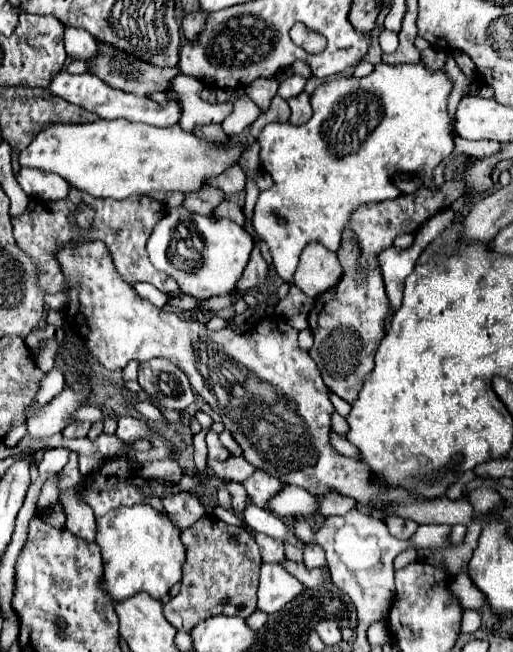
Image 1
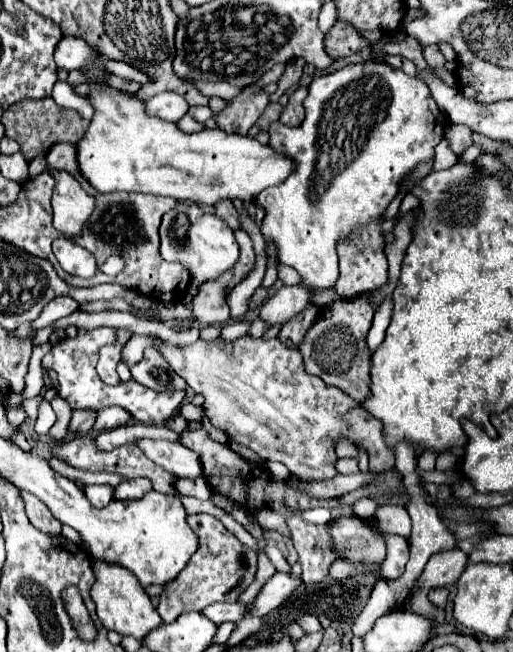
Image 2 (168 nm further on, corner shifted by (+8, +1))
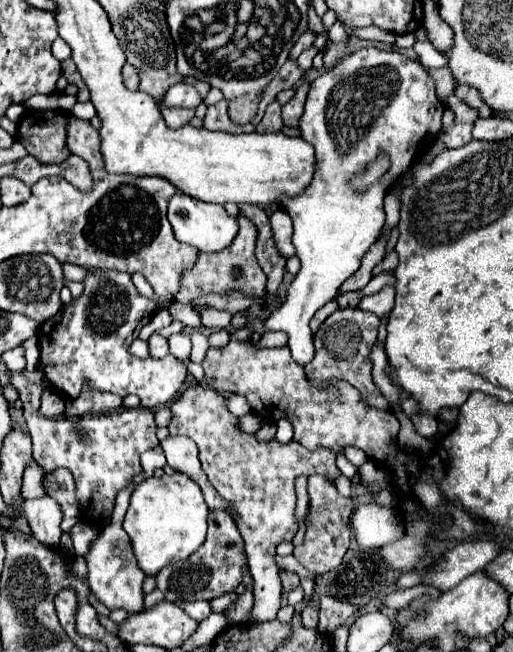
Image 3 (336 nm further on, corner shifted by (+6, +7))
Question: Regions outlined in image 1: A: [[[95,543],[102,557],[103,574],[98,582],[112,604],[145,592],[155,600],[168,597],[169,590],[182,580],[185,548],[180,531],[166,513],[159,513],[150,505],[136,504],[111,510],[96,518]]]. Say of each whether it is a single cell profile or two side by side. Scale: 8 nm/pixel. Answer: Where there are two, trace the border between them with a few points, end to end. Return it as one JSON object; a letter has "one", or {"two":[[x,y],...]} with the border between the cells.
{"A":"one"}

